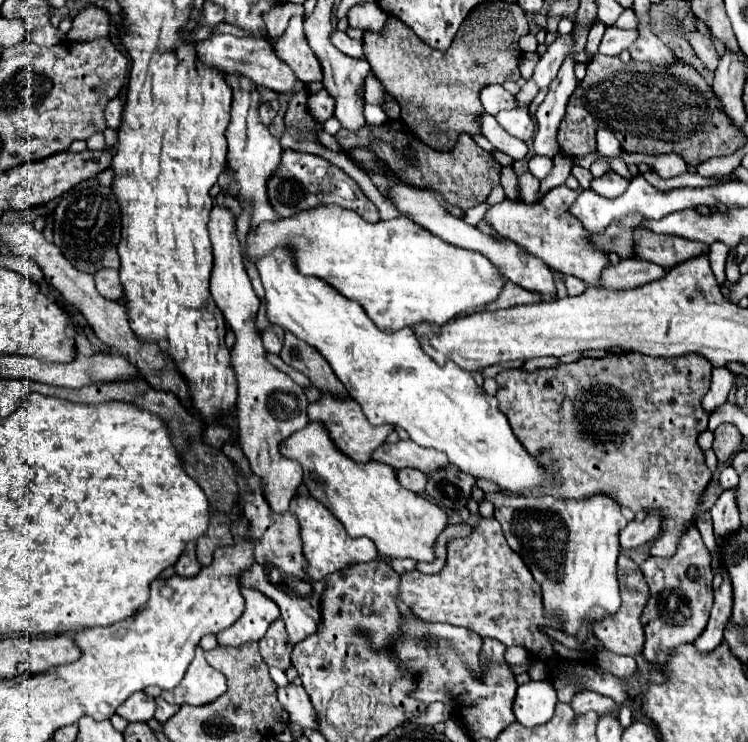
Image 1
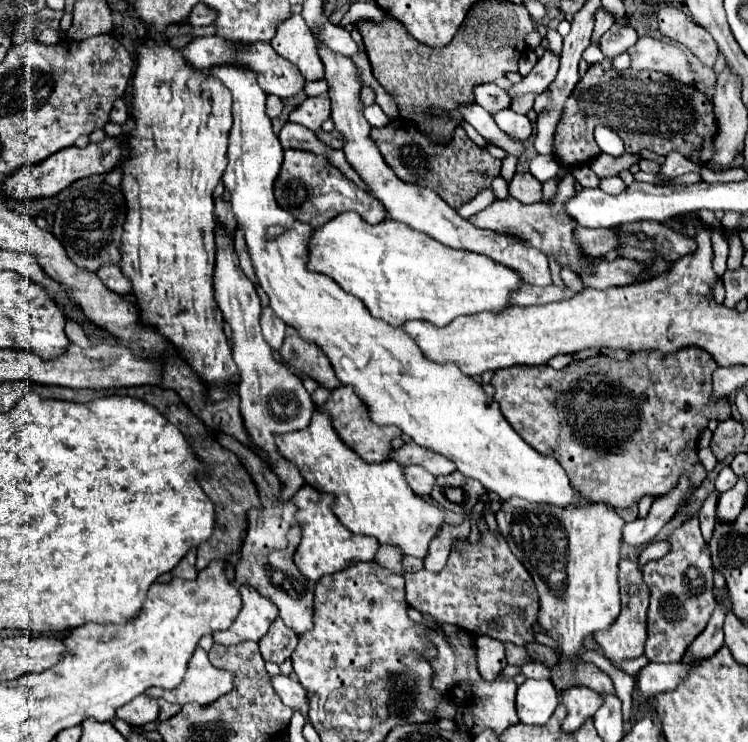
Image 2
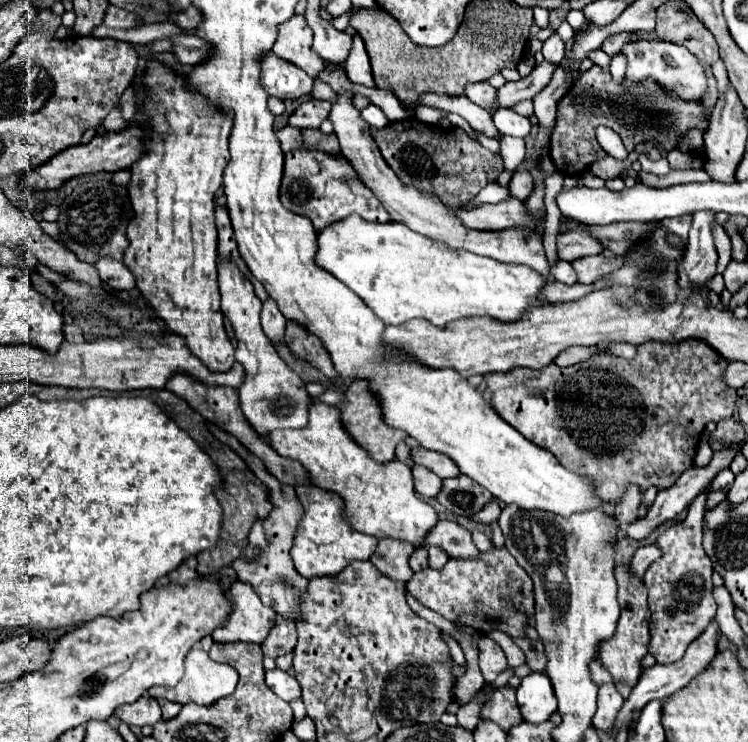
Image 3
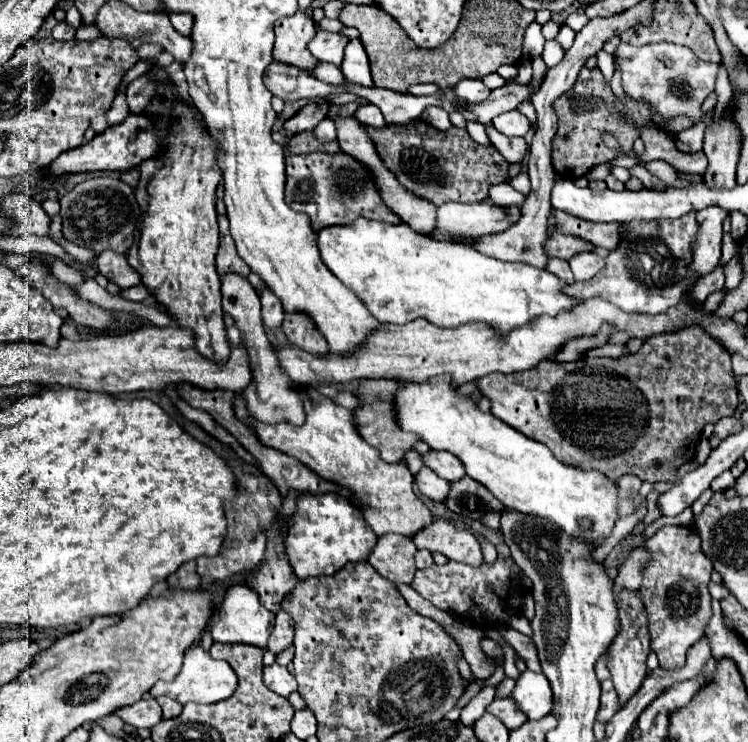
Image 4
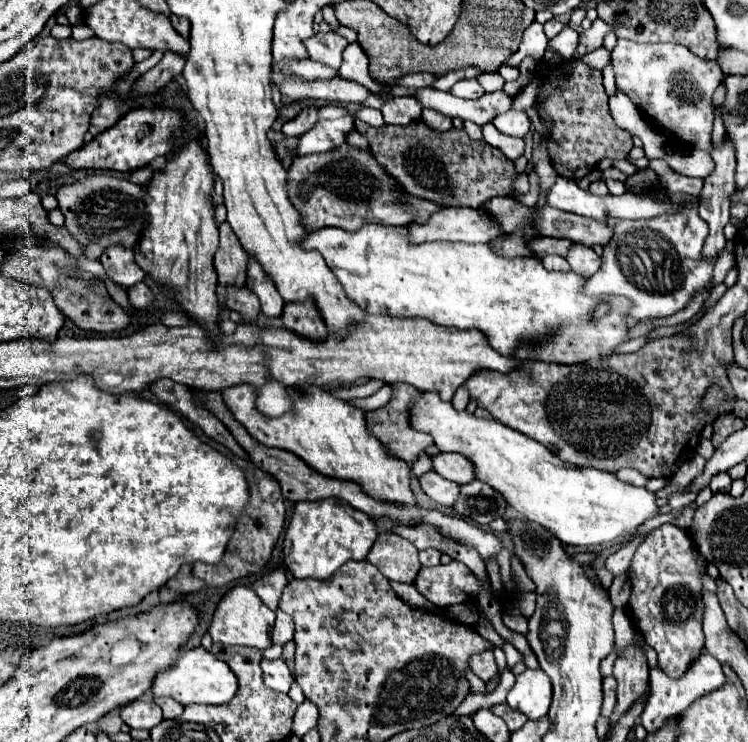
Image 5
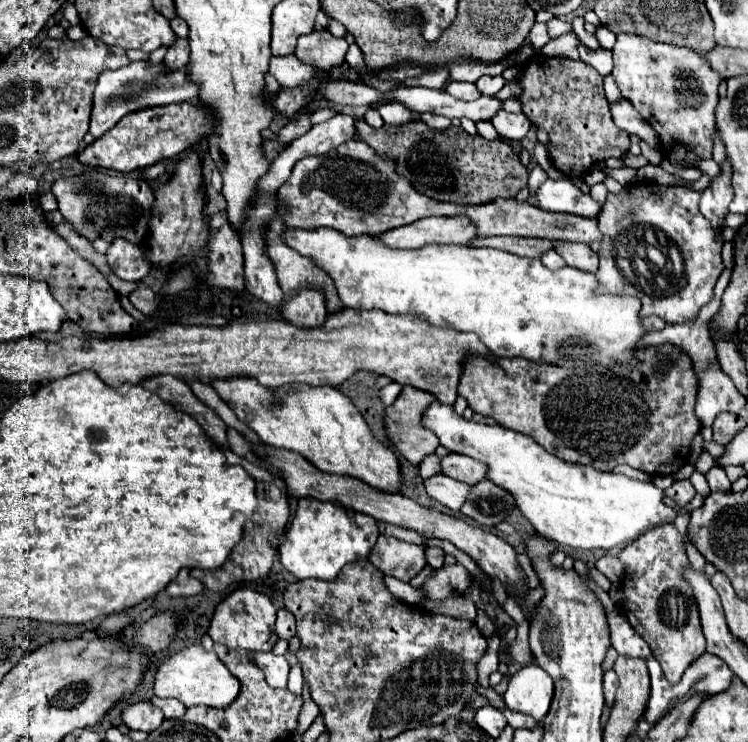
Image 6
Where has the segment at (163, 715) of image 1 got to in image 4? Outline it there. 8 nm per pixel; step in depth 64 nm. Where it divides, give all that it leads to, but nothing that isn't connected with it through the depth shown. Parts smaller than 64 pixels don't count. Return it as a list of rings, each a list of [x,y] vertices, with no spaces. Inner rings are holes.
[[[158,696],[156,700],[164,712],[164,718],[176,718],[182,712],[182,704],[178,704],[176,700],[172,700],[168,696]]]

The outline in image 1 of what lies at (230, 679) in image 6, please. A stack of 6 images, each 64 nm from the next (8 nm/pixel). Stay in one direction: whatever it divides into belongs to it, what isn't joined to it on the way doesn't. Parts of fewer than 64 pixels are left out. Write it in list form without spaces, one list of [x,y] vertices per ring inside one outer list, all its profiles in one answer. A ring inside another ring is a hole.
[[[198,646],[196,648],[196,656],[190,662],[184,680],[180,682],[178,688],[174,688],[172,692],[166,692],[162,688],[154,688],[148,686],[144,692],[148,696],[162,696],[164,700],[168,700],[170,704],[206,704],[206,702],[214,702],[218,696],[222,696],[226,692],[228,684],[226,684],[226,676],[218,670],[214,670],[206,658],[204,658],[204,650]]]

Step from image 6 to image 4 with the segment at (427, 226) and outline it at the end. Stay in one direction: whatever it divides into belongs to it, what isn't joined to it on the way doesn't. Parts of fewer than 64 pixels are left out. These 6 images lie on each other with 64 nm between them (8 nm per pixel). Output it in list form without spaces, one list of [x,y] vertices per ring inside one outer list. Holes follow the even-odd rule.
[[[488,200],[476,204],[450,202],[438,208],[436,228],[424,236],[434,240],[476,240],[486,234],[504,232],[518,216],[518,206],[500,208]]]

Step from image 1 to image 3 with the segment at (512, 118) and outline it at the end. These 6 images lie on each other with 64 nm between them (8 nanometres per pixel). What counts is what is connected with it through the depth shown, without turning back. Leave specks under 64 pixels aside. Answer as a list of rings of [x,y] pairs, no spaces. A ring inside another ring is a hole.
[[[512,108],[510,110],[500,110],[498,114],[494,114],[494,126],[498,128],[500,134],[504,136],[518,136],[518,138],[526,138],[530,132],[530,120],[516,114]]]

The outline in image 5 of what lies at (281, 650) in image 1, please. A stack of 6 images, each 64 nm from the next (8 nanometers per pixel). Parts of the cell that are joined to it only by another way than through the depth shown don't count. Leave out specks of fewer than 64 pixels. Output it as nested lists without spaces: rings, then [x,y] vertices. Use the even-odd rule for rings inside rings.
[[[276,610],[276,624],[272,630],[272,642],[274,644],[286,644],[288,640],[292,640],[294,636],[294,620],[290,618],[290,614]]]

